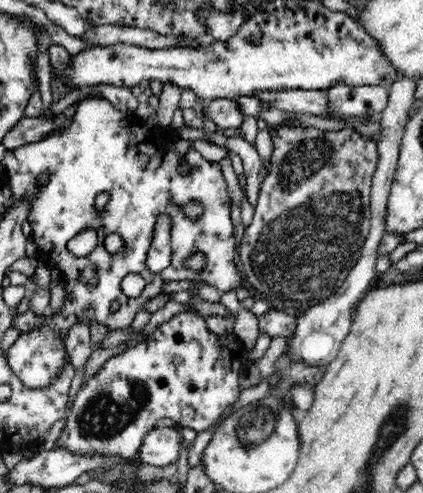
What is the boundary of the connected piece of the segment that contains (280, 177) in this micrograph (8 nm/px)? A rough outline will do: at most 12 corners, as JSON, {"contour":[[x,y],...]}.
{"contour":[[268,129],[239,259],[269,298],[327,299],[370,233],[377,144]]}

